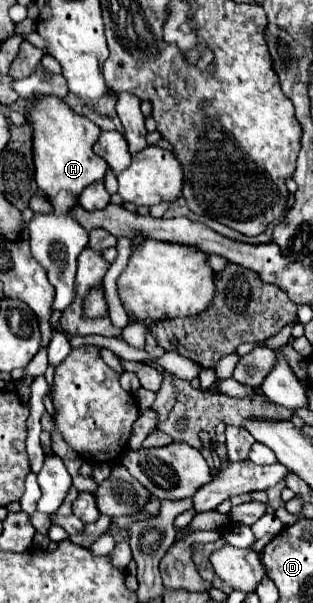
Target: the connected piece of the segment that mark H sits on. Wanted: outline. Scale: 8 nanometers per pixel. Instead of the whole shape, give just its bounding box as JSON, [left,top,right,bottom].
[26,95,108,197]

